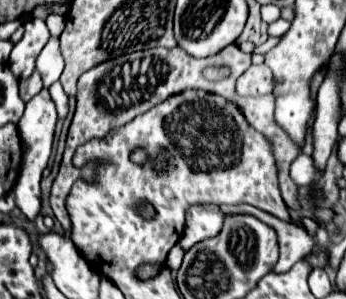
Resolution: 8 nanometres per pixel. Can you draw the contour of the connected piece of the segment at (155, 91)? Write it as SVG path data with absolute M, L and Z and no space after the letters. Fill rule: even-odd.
M229 44L219 54L209 56L209 58L193 58L177 46L171 50L151 48L151 50L143 50L143 52L125 54L125 56L121 56L121 60L113 58L107 62L101 62L101 64L93 66L93 70L83 72L83 76L77 82L77 110L75 110L73 122L69 126L67 146L63 152L63 160L59 164L57 178L51 188L51 208L53 208L55 218L63 224L65 234L69 236L69 216L65 210L65 198L67 198L71 186L75 184L75 180L81 178L81 172L71 164L71 156L77 146L81 146L93 138L103 138L107 132L121 128L123 124L131 122L139 114L145 114L153 106L161 104L169 96L175 96L183 90L205 90L205 92L213 92L213 94L233 100L235 98L235 80L249 66L251 66L251 54L245 54L235 44ZM209 66L219 66L219 68L225 66L229 70L229 76L223 80L217 80L217 82L207 80L203 76L203 70Z

